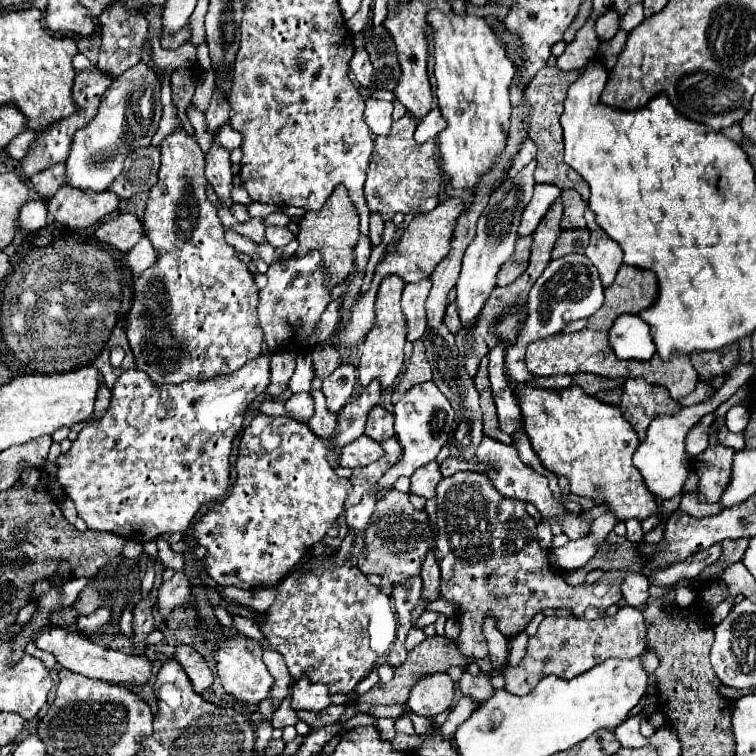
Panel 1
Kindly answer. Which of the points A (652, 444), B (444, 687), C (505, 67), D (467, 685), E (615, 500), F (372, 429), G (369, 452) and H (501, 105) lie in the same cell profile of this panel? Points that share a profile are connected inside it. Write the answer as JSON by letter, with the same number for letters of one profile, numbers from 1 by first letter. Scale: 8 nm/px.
{"A":1,"B":2,"C":3,"D":4,"E":5,"F":6,"G":7,"H":3}

